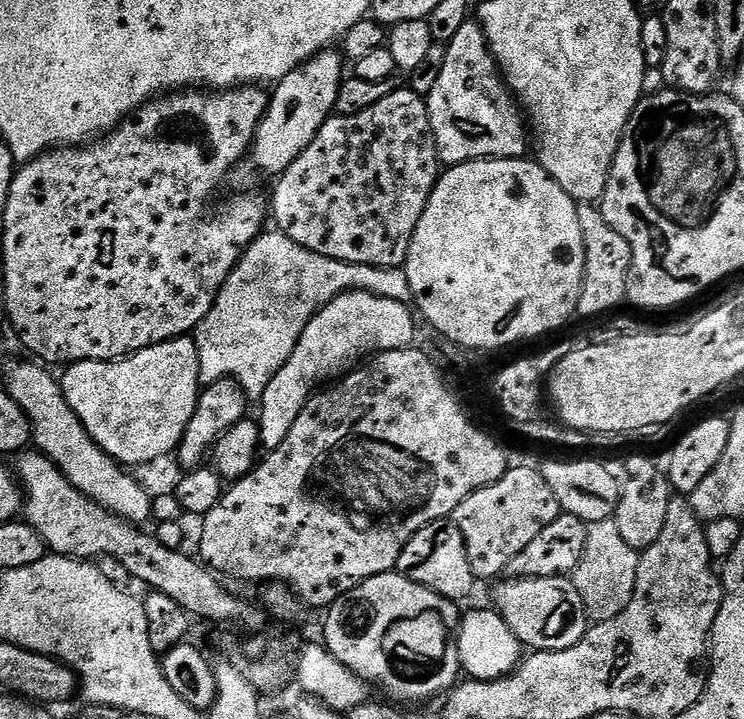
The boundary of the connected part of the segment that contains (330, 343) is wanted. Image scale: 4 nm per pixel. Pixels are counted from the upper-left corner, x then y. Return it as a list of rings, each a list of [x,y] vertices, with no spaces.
[[[351,291],[334,297],[318,314],[314,314],[306,330],[302,330],[302,338],[298,338],[294,354],[290,354],[286,366],[270,378],[270,386],[266,386],[264,395],[260,397],[258,423],[261,441],[268,446],[282,443],[286,434],[290,434],[290,426],[294,426],[294,418],[302,414],[306,402],[317,389],[347,376],[365,358],[413,347],[415,319],[417,317],[409,305],[385,296]]]

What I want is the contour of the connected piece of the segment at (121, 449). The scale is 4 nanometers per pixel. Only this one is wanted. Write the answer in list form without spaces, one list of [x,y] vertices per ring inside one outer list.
[[[191,335],[179,336],[161,344],[155,344],[146,350],[135,352],[134,355],[126,356],[119,360],[79,360],[76,364],[67,365],[63,372],[64,376],[61,375],[59,377],[60,389],[64,392],[64,397],[70,406],[70,410],[74,410],[74,414],[78,414],[82,426],[88,431],[92,441],[121,466],[152,464],[155,460],[162,459],[163,456],[171,457],[175,453],[176,447],[180,445],[180,439],[186,430],[186,426],[190,426],[190,418],[194,418],[194,410],[198,406],[198,398],[202,391],[200,367],[198,366],[198,350],[196,349],[195,339]]]

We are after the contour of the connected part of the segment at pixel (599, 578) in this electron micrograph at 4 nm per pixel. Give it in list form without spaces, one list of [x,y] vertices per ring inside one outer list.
[[[615,519],[588,525],[588,537],[584,553],[574,573],[574,583],[588,612],[589,621],[601,624],[610,618],[618,618],[630,598],[634,598],[634,582],[638,574],[640,552],[626,544],[619,533]]]

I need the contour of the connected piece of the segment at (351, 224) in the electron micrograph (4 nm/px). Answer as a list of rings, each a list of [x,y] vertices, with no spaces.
[[[397,87],[386,98],[382,98],[382,102],[370,106],[370,110],[362,110],[358,114],[349,116],[333,114],[328,117],[322,130],[318,130],[314,142],[310,142],[310,146],[306,146],[306,150],[302,150],[302,154],[298,154],[298,158],[293,164],[275,181],[276,189],[272,192],[272,200],[270,196],[270,216],[273,221],[276,219],[275,227],[283,232],[286,238],[290,238],[298,246],[319,256],[341,260],[347,264],[365,264],[375,268],[403,268],[405,262],[408,261],[410,242],[414,230],[422,218],[422,210],[426,210],[426,202],[441,175],[442,165],[436,149],[436,139],[430,122],[427,99],[418,95],[417,92],[413,92],[411,87]]]

